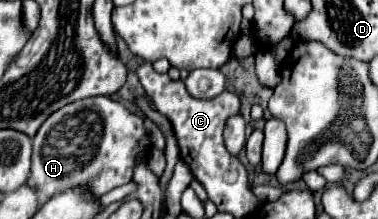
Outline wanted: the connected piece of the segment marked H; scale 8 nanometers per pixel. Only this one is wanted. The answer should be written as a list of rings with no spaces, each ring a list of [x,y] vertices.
[[[109,97],[73,101],[51,113],[33,137],[29,185],[37,189],[41,201],[73,187],[75,183],[95,195],[105,195],[131,181],[135,155],[145,153],[147,145],[143,117],[129,113],[121,103]]]

